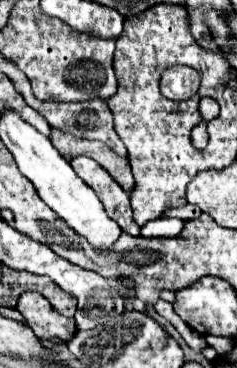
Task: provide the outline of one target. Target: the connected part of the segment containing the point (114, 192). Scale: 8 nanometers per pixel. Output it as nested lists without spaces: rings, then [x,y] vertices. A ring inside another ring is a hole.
[[[88,156],[72,158],[70,166],[96,192],[96,196],[104,204],[106,214],[114,222],[118,222],[122,230],[130,236],[140,236],[140,228],[132,220],[132,208],[130,208],[128,194],[122,190],[122,186],[96,160]]]

